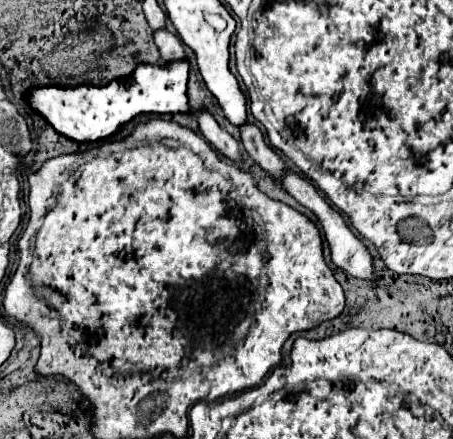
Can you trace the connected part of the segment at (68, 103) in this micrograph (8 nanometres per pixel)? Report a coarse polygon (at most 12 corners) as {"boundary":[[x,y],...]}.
{"boundary":[[188,62],[140,64],[108,86],[34,88],[30,106],[74,142],[140,114],[188,112]]}

